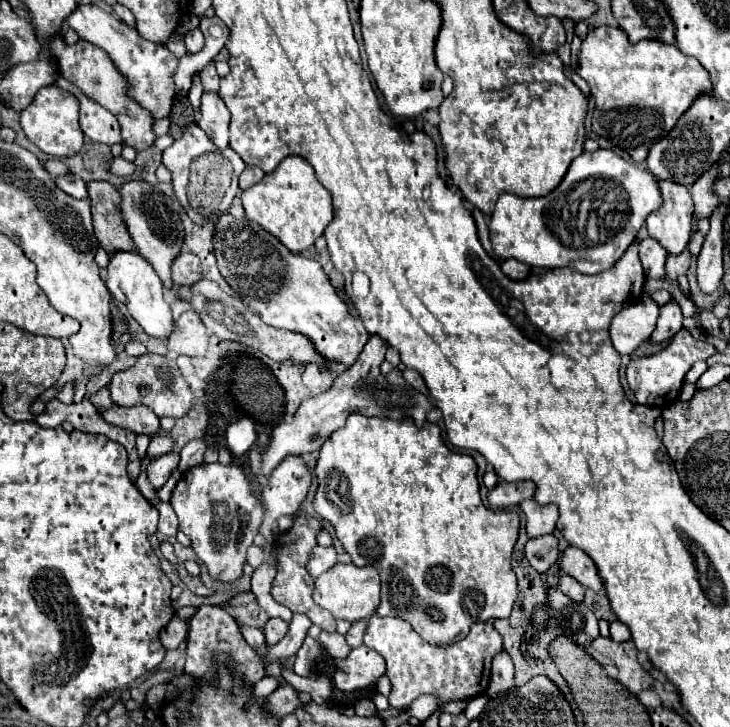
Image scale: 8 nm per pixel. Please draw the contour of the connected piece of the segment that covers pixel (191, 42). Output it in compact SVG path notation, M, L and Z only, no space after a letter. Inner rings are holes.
M195 28L195 30L191 30L191 32L187 32L185 34L185 44L187 44L187 50L191 52L191 54L195 54L195 52L201 52L203 50L203 34L201 34L201 30L199 28Z

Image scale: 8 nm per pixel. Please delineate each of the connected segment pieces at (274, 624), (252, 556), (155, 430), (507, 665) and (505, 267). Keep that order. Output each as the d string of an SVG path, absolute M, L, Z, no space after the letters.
M269 618L269 622L265 624L265 640L269 646L277 644L285 634L287 634L287 628L289 624L279 620L279 618Z
M251 546L249 550L247 550L247 562L253 566L253 568L257 568L257 566L261 566L263 564L263 560L265 560L265 556L263 556L263 550L259 548L259 546Z
M119 406L101 408L99 414L107 424L127 428L137 434L157 436L161 430L159 418L155 416L155 412L151 412L149 408L143 408L143 406L139 406L139 408L119 408Z
M501 650L499 656L495 656L493 660L493 670L491 670L491 684L487 688L487 694L491 698L495 698L499 692L509 690L513 684L513 660L507 654L507 650Z
M505 260L505 262L501 264L501 270L503 270L503 274L507 274L511 280L525 280L525 278L529 276L529 272L531 272L531 266L527 266L527 264L519 262L519 260Z

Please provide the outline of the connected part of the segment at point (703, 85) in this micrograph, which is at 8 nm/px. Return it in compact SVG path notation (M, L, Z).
M599 26L589 30L589 34L581 42L581 50L577 56L577 74L589 84L591 94L595 98L593 112L593 130L607 138L613 146L625 150L637 164L645 162L649 148L661 140L681 118L681 114L693 104L693 100L707 88L711 88L711 80L707 70L693 56L685 56L669 44L659 40L643 40L631 44L627 34L621 28Z

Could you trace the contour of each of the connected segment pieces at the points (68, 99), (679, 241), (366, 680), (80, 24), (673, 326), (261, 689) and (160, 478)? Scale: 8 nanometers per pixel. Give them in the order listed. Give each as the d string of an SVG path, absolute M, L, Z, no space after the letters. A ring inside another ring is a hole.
M48 85L35 94L31 104L21 112L21 128L25 136L49 156L67 158L81 152L83 130L79 126L79 102L59 86Z
M659 180L665 204L649 214L647 230L669 254L679 254L687 248L693 218L693 200L687 186Z
M359 646L351 650L351 654L343 660L337 660L335 670L335 686L343 692L353 692L359 688L367 688L377 682L379 676L385 674L383 656L379 652Z
M95 4L79 6L69 18L67 24L87 42L103 48L109 58L113 60L115 68L127 80L127 96L141 104L141 108L149 110L153 118L165 118L171 112L173 98L175 98L175 70L179 66L179 58L167 50L165 44L155 44L143 40L139 32L113 14L97 8Z
M671 298L665 306L661 306L661 314L659 314L659 320L657 320L657 328L651 334L651 342L653 344L665 342L665 340L673 338L681 328L683 328L683 314L681 314L679 304Z
M265 676L257 684L255 684L253 689L253 696L248 702L245 708L248 708L257 698L264 696L269 696L278 687L278 682L271 676Z
M167 452L161 456L155 456L149 464L147 464L147 478L155 488L161 488L167 478L171 476L173 468L177 468L179 464L179 454L177 452Z

